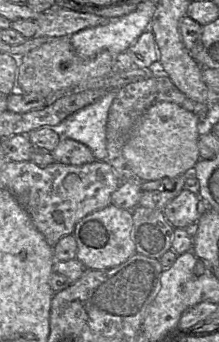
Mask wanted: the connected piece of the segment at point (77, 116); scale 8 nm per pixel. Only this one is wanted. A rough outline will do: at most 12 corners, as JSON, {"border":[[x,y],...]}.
{"border":[[116,91],[78,110],[64,137],[107,157],[106,125]]}

